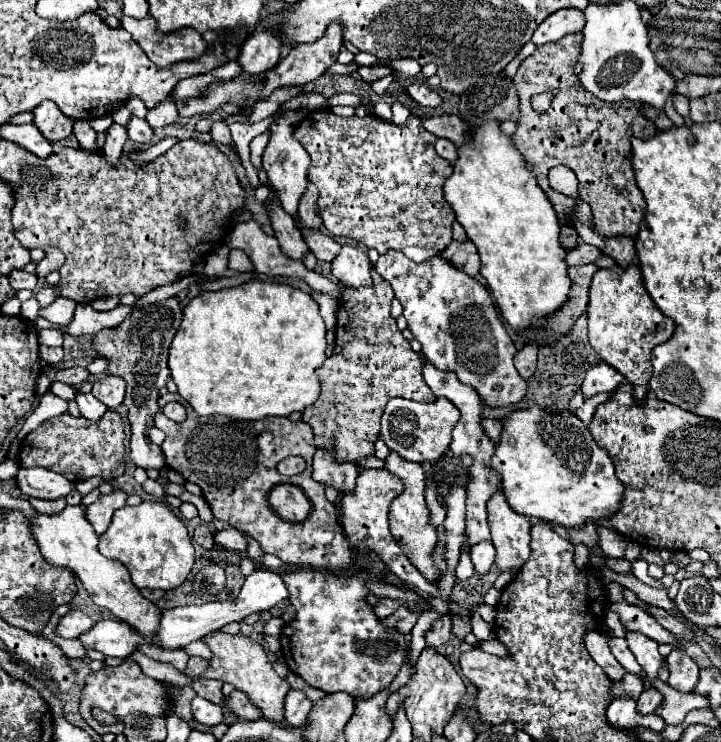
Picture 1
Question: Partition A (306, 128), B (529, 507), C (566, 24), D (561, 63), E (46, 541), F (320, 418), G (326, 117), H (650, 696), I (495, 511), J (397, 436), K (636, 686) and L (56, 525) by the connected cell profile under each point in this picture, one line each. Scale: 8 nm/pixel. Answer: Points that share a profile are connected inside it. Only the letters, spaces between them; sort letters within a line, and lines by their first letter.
A G
B
C
D
E L
F
H
I
J
K

